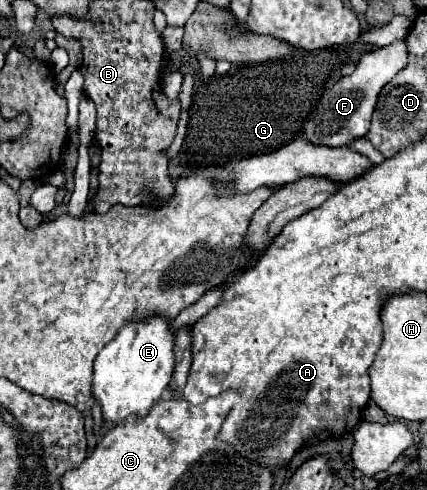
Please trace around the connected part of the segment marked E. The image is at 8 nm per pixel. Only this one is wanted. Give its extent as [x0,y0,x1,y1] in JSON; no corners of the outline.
[93,315,175,425]

